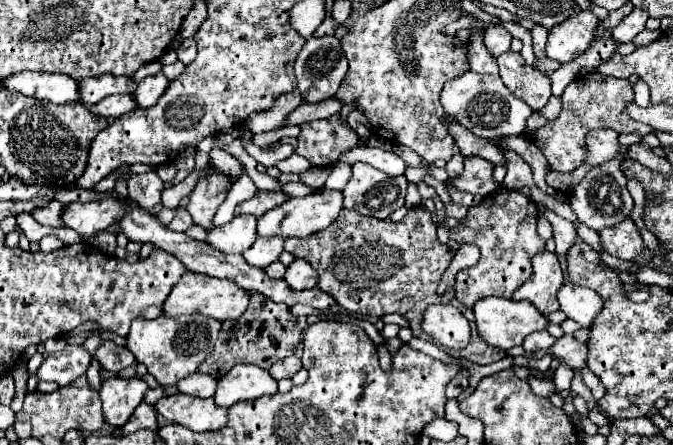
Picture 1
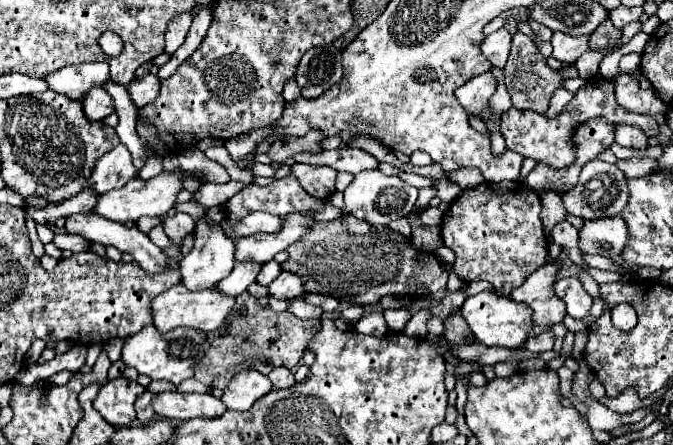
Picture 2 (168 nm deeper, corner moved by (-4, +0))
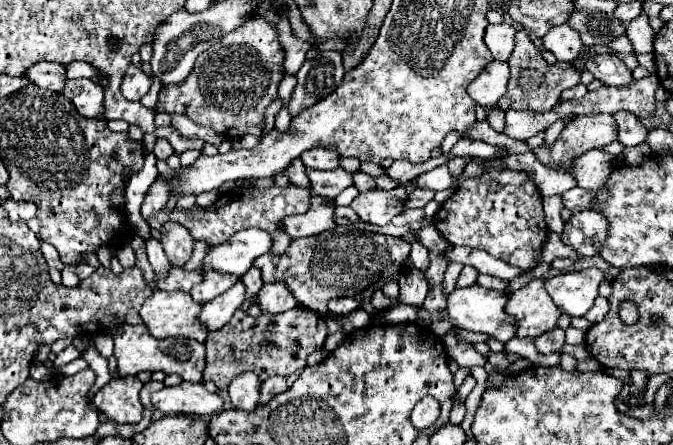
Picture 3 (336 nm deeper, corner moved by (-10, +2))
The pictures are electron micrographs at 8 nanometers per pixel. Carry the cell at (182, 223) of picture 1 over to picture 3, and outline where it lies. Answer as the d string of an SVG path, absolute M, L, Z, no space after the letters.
M164 223L160 229L162 249L170 263L180 263L180 267L192 257L194 239L180 223Z

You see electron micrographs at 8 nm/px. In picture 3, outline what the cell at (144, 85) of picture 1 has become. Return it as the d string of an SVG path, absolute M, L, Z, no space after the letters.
M130 65L128 71L124 73L120 91L122 91L124 99L128 99L128 101L140 101L148 93L150 85L152 85L152 79L142 69Z

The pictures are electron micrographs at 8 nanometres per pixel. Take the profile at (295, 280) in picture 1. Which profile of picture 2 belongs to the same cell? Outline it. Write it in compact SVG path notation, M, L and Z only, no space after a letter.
M280 273L270 285L268 291L276 299L292 299L304 293L302 277L294 277L294 273Z

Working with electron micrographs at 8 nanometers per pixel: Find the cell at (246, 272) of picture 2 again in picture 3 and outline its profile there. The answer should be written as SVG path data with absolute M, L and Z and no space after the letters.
M238 281L234 287L230 287L230 291L218 295L216 299L208 301L202 305L202 311L198 315L198 323L202 327L206 327L208 331L218 331L220 327L224 327L232 313L244 303L244 283Z

